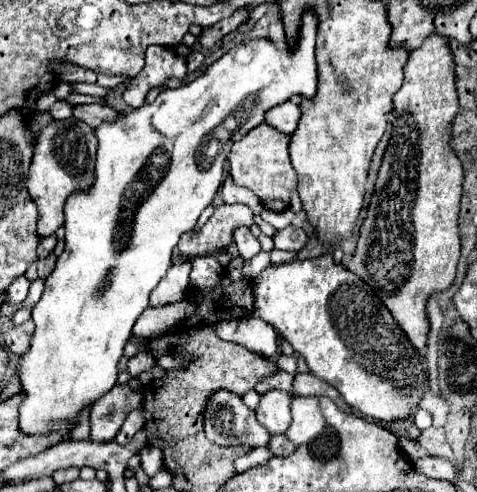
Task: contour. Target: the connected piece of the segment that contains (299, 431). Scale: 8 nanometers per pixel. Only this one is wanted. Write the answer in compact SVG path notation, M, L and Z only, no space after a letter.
M295 396L291 404L291 414L293 414L293 424L285 436L299 446L311 442L327 428L327 422L319 408L319 398Z

